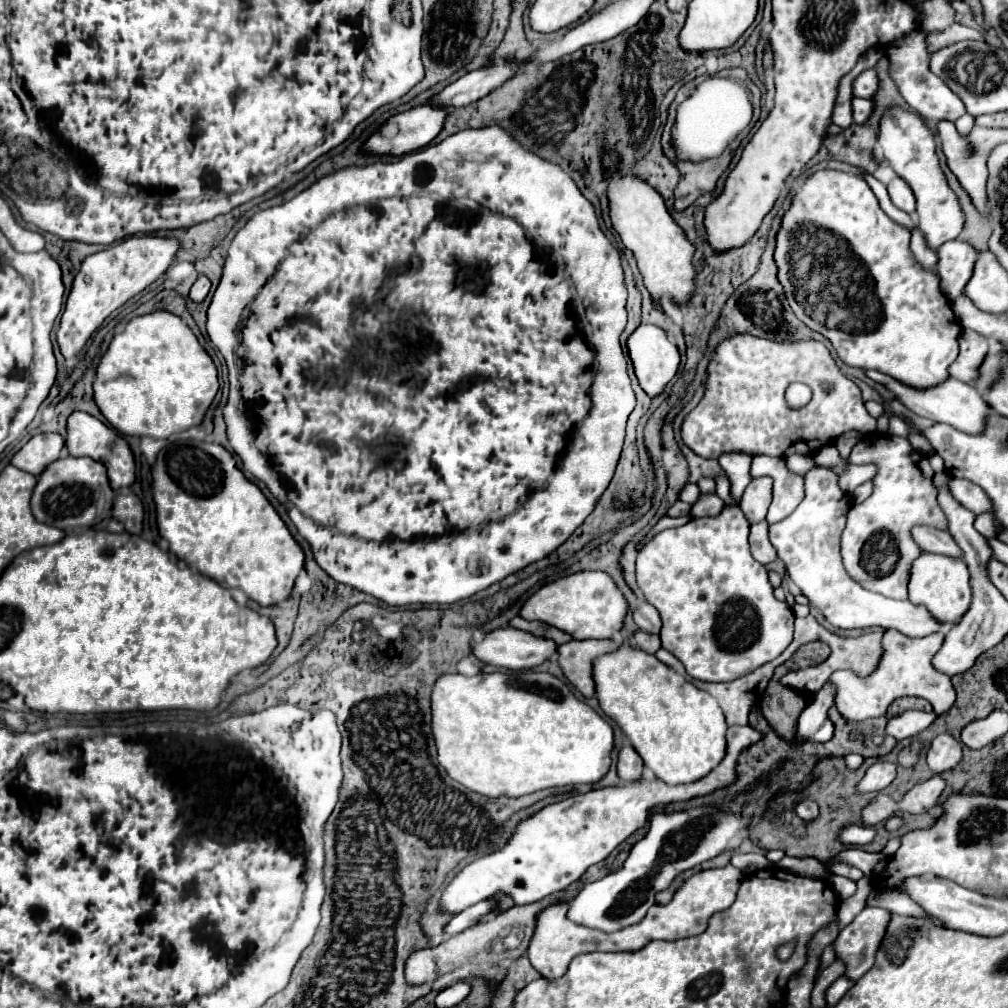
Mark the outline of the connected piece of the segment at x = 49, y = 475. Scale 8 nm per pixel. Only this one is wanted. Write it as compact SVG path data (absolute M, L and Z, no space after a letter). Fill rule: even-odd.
M64 457L56 463L50 463L46 471L36 481L32 493L32 513L40 523L58 527L64 533L70 533L78 527L92 527L100 523L112 509L114 491L110 489L106 467L90 457Z

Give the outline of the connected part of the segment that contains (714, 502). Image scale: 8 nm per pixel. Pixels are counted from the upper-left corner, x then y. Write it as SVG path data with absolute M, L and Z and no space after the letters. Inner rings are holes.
M702 493L702 499L690 507L692 517L714 517L722 511L724 501L714 493Z

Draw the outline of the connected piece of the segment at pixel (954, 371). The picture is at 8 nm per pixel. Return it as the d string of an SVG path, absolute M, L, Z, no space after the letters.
M962 329L960 353L948 369L950 377L974 383L974 379L978 379L978 367L982 365L982 357L986 357L988 351L990 351L990 341L984 335L970 329Z

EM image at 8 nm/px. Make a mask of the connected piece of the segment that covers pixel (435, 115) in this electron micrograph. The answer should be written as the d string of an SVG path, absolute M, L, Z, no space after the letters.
M420 105L410 111L398 113L390 117L376 133L372 133L360 147L364 155L404 155L410 151L416 151L420 147L426 147L442 129L446 119L446 111L432 107L432 105Z

